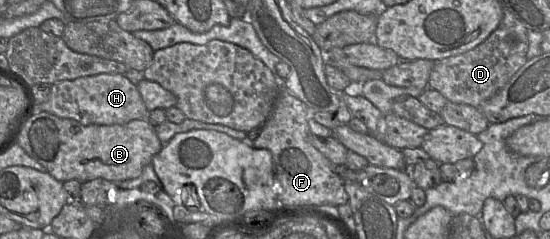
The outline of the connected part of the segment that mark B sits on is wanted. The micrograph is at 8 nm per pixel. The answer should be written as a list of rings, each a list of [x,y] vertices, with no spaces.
[[[40,110],[22,126],[16,144],[19,144],[30,157],[45,167],[56,180],[60,182],[77,180],[80,183],[97,178],[114,183],[136,178],[163,147],[157,137],[155,127],[150,125],[146,118],[132,120],[125,124],[83,125],[75,120],[61,118]]]

